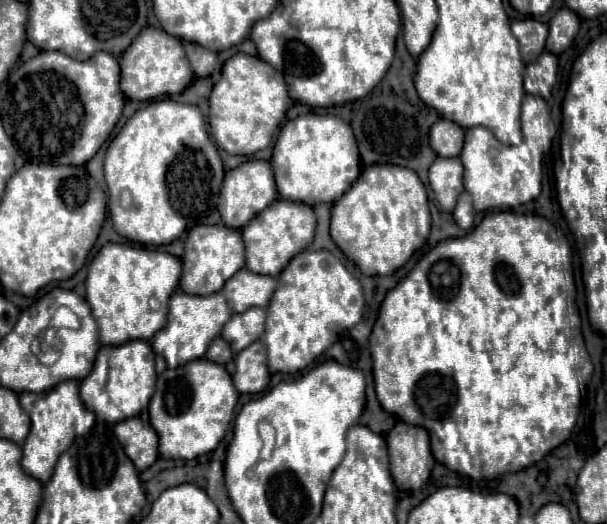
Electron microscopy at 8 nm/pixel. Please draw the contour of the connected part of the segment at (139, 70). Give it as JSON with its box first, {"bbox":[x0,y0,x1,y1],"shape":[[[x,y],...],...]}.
{"bbox":[120,26,194,102],"shape":[[[152,26],[144,28],[144,32],[140,32],[140,36],[136,36],[136,40],[128,46],[128,50],[120,58],[120,68],[122,68],[122,80],[120,80],[122,92],[126,94],[128,100],[140,100],[140,102],[158,96],[180,94],[194,80],[194,72],[184,54],[182,40]]]}

